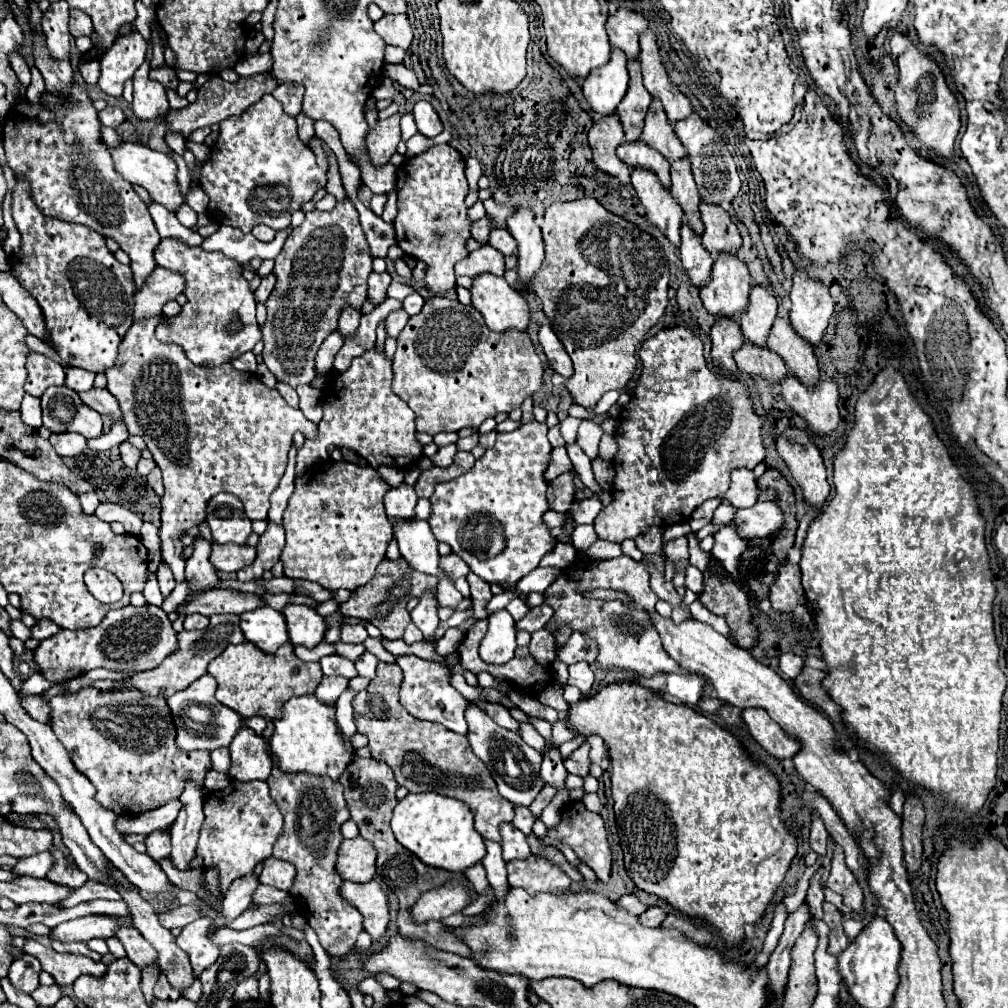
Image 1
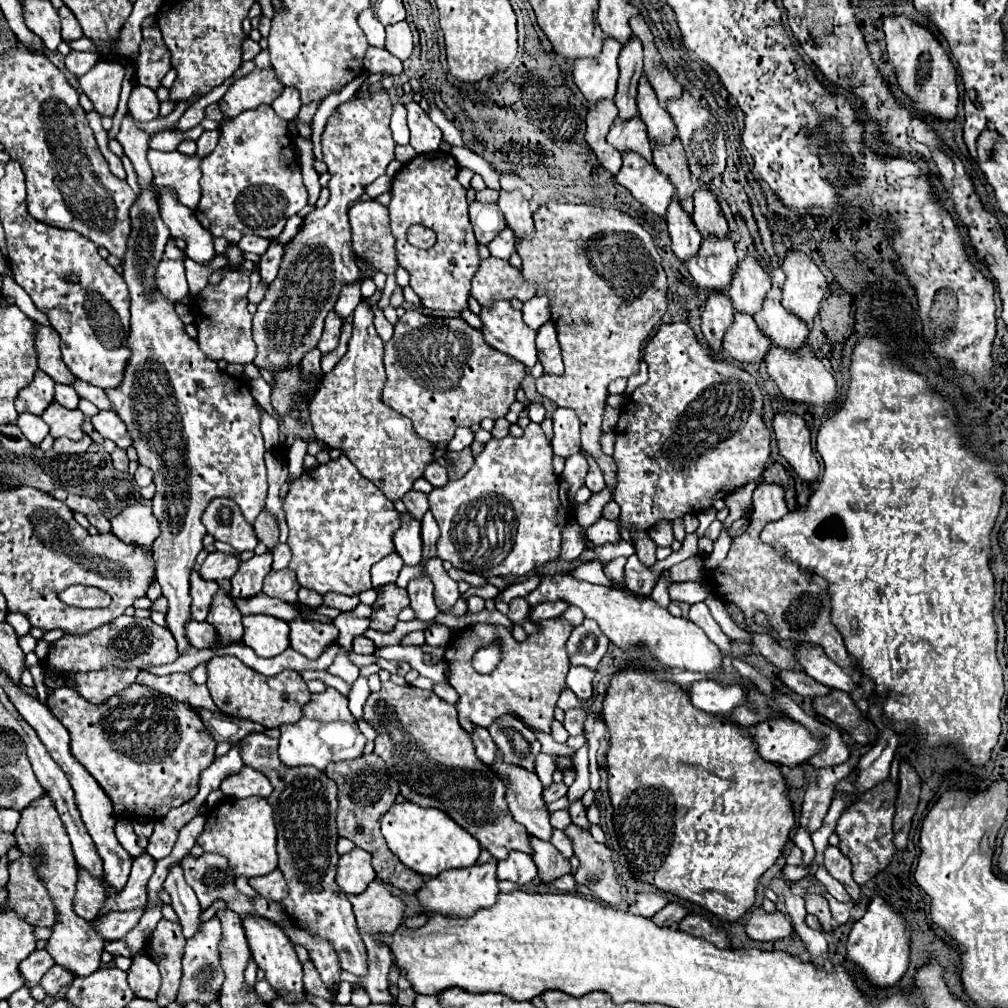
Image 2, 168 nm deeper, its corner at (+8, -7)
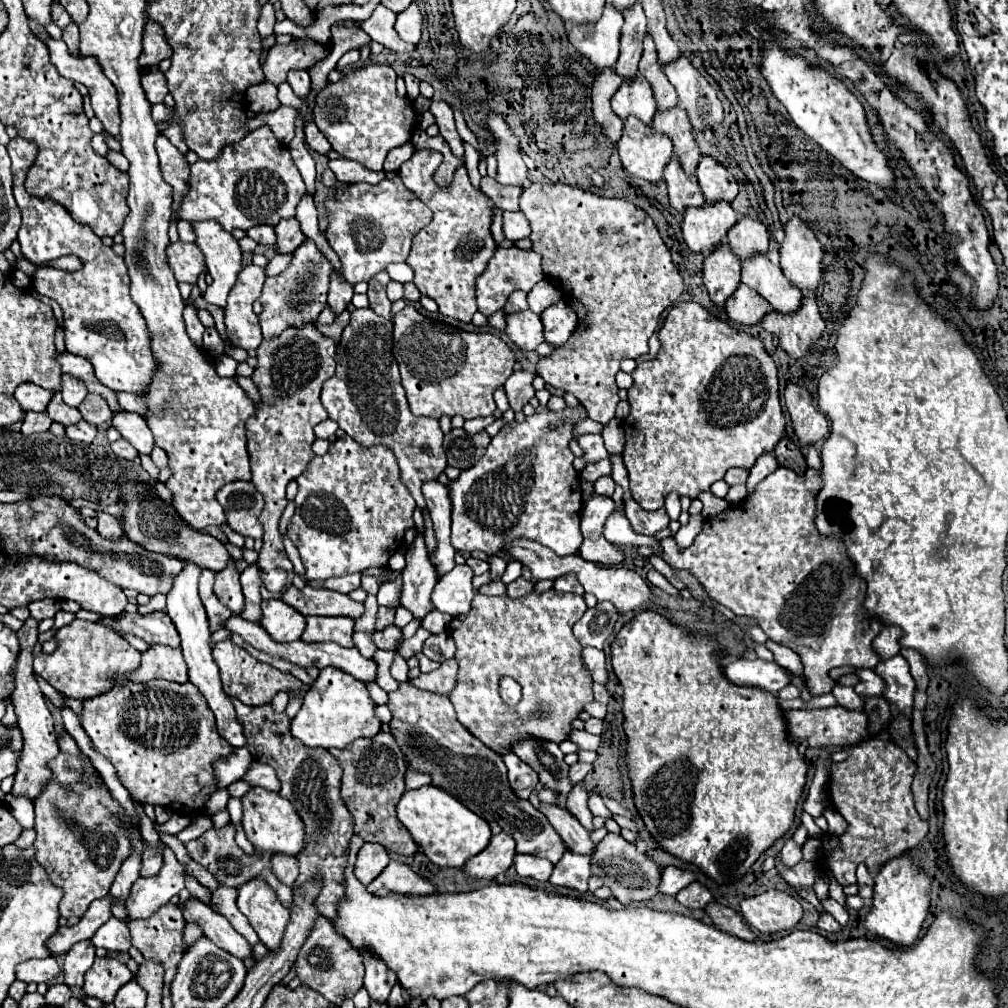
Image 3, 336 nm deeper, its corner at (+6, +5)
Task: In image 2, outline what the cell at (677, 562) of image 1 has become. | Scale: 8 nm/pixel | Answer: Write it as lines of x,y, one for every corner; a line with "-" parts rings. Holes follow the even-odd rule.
668,521
658,523
656,527
650,529
650,537
656,541
658,547
670,547
672,541
674,541
674,535
672,535
672,523
668,523

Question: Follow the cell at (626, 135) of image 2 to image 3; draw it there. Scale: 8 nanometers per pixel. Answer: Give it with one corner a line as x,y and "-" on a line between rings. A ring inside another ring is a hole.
638,77
634,83
624,83
612,97
612,111
622,121
634,115
644,125
650,125
656,113
654,93
650,91
650,85
642,77

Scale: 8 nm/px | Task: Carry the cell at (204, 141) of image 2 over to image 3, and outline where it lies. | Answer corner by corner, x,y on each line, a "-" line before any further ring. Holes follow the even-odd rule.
281,105
277,110
250,118
246,127
253,131
262,125
268,125
276,138
288,145
295,136
295,119
298,111
290,106

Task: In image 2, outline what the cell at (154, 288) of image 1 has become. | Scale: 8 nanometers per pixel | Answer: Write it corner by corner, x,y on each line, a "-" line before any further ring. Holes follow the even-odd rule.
162,259
156,269
156,285
158,289
174,303
188,295
188,283
184,275
184,261

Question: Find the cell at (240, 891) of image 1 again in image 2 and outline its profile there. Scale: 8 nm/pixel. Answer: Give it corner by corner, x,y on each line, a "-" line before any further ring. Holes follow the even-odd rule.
212,917
210,921
202,923
202,929
198,935
194,935
192,939
186,941
186,953
182,959
182,983
180,983
180,991
176,995
176,1001
180,1005
186,1005
190,1001
196,1001
200,1005
208,1005
220,999
220,987
224,983
224,971
220,971
220,951
218,951
218,943
220,943
220,921
218,917

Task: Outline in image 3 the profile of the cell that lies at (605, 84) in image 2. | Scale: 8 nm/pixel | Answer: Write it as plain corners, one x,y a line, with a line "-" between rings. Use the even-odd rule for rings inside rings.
606,3
602,19
594,27
572,27
568,31
568,39
574,49
586,57
596,73
614,67
620,57
620,29
624,17
620,11
614,11
610,3

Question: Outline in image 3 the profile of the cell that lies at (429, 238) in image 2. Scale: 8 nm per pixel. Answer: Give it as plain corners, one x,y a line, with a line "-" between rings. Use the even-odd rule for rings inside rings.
398,177
396,181
384,179
378,185
356,183
338,189
336,195
326,201
326,207
330,211
326,231
328,243
340,257
340,275
350,285
372,279
390,263
406,261
412,237
432,221
432,211
406,191

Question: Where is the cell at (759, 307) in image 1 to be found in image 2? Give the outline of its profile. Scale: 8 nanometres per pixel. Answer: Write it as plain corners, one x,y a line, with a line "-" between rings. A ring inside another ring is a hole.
746,255
736,263
736,275
732,277
732,287
728,295
736,311
756,315
770,291
770,277
754,255

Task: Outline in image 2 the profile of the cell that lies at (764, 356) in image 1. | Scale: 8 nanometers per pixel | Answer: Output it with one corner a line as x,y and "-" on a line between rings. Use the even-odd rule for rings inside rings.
736,313
734,323
726,331
722,345
732,359
740,363
750,363
750,361
764,361
772,341
756,327
752,315

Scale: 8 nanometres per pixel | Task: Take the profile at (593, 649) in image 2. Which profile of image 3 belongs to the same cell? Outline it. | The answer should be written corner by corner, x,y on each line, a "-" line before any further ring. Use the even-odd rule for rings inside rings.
598,603
596,607
588,609
578,623
574,623
574,637
578,637
582,647
602,649
606,639
614,633
616,619
618,613
614,607
610,607
610,603

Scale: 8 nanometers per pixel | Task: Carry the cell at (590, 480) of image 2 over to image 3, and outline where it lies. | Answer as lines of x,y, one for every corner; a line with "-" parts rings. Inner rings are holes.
602,475
596,483
594,483
594,491
598,493
598,495
606,495
606,497
612,497
612,493
614,493
614,481
612,481
612,477
610,475

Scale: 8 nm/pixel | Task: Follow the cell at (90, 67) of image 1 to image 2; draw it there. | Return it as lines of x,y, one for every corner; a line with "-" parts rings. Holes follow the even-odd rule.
70,51
66,55
66,67
76,77
90,71
96,65
96,61
98,61
98,55
92,53
92,51

